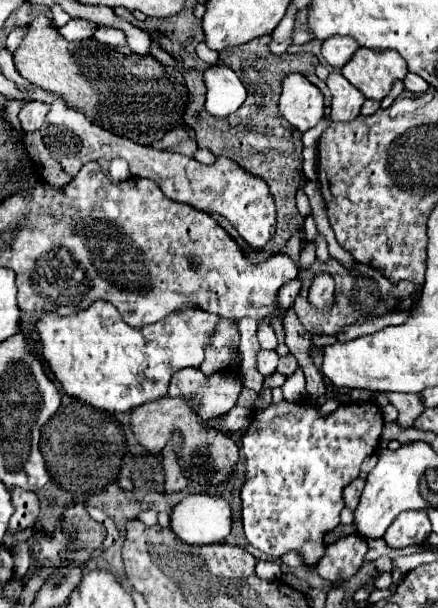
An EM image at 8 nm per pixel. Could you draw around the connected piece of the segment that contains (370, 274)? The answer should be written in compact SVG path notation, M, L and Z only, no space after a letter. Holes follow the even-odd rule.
M328 258L328 262L320 262L316 260L312 266L308 268L300 268L298 274L302 288L300 294L296 296L292 308L298 314L298 320L304 328L308 328L312 334L322 332L324 336L336 336L338 332L342 332L342 328L350 326L350 324L358 324L358 322L366 322L366 320L374 320L380 318L388 312L394 312L398 308L398 304L412 296L412 292L418 288L414 282L408 280L400 280L400 282L390 282L386 276L382 276L380 268L372 268L370 264L360 264L360 262L352 262L352 268L346 268L342 262L338 262L336 258ZM316 272L330 272L334 276L336 282L336 304L332 310L314 310L310 308L306 296L308 296L308 288L310 284L304 284L304 278L308 276L308 280L316 274Z

